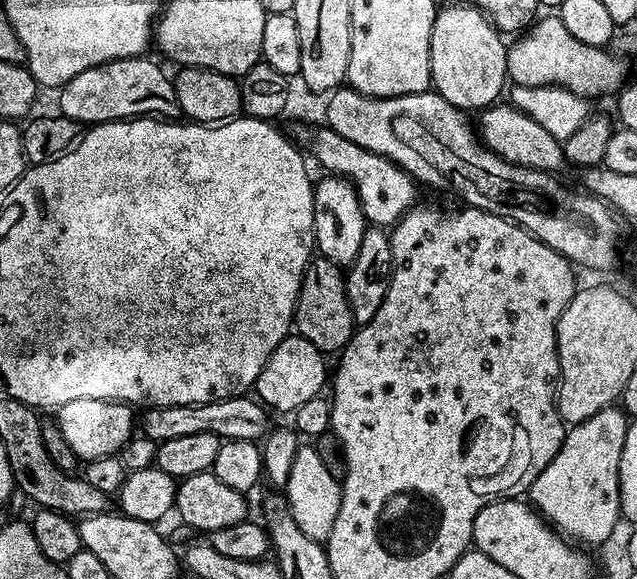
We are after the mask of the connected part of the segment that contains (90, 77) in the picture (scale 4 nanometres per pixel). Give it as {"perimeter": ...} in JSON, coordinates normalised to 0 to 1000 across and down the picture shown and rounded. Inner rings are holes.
{"perimeter":[[[234,97],[212,100],[188,100],[155,111],[149,117],[137,117],[137,124],[124,124],[124,131],[111,131],[102,149],[94,150],[96,183],[94,195],[104,204],[118,207],[122,214],[151,214],[154,211],[190,211],[196,204],[257,204],[278,207],[286,202],[284,181],[275,166],[272,136],[253,123],[246,107],[239,107]]]}

